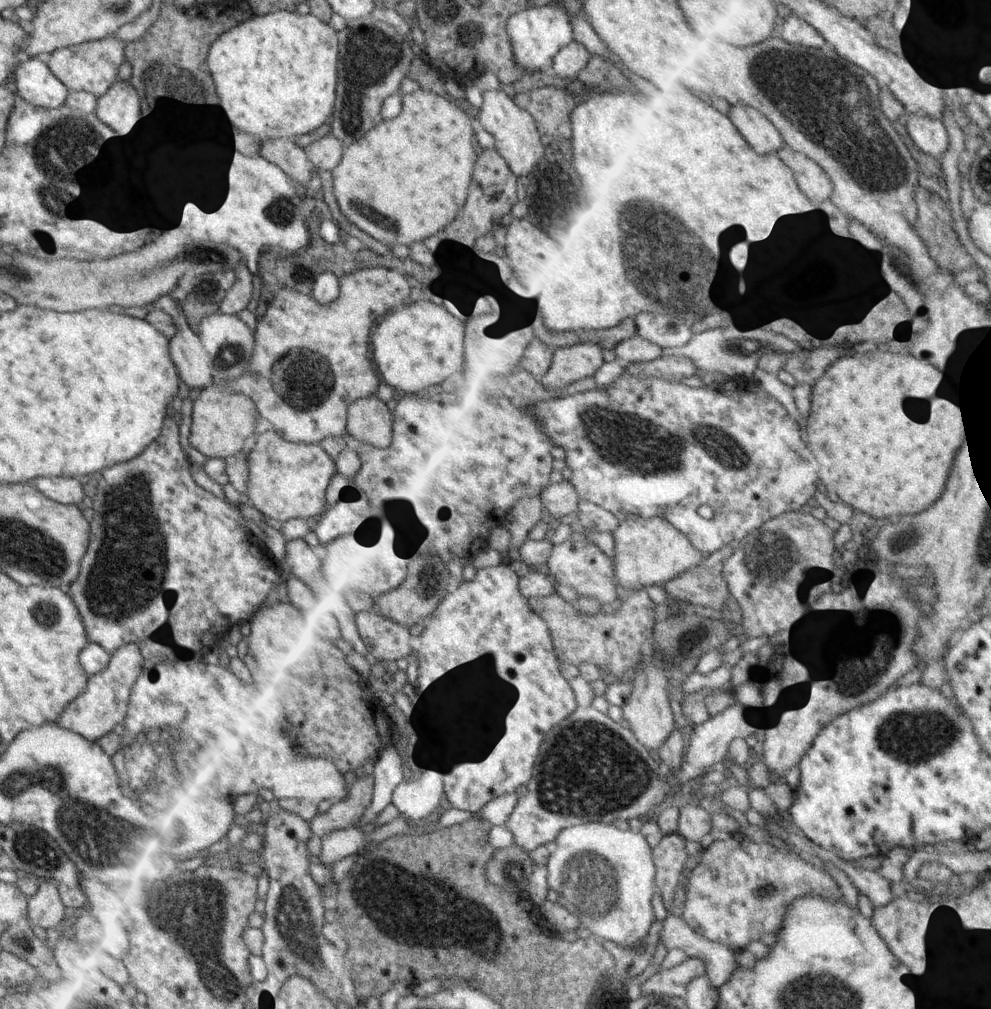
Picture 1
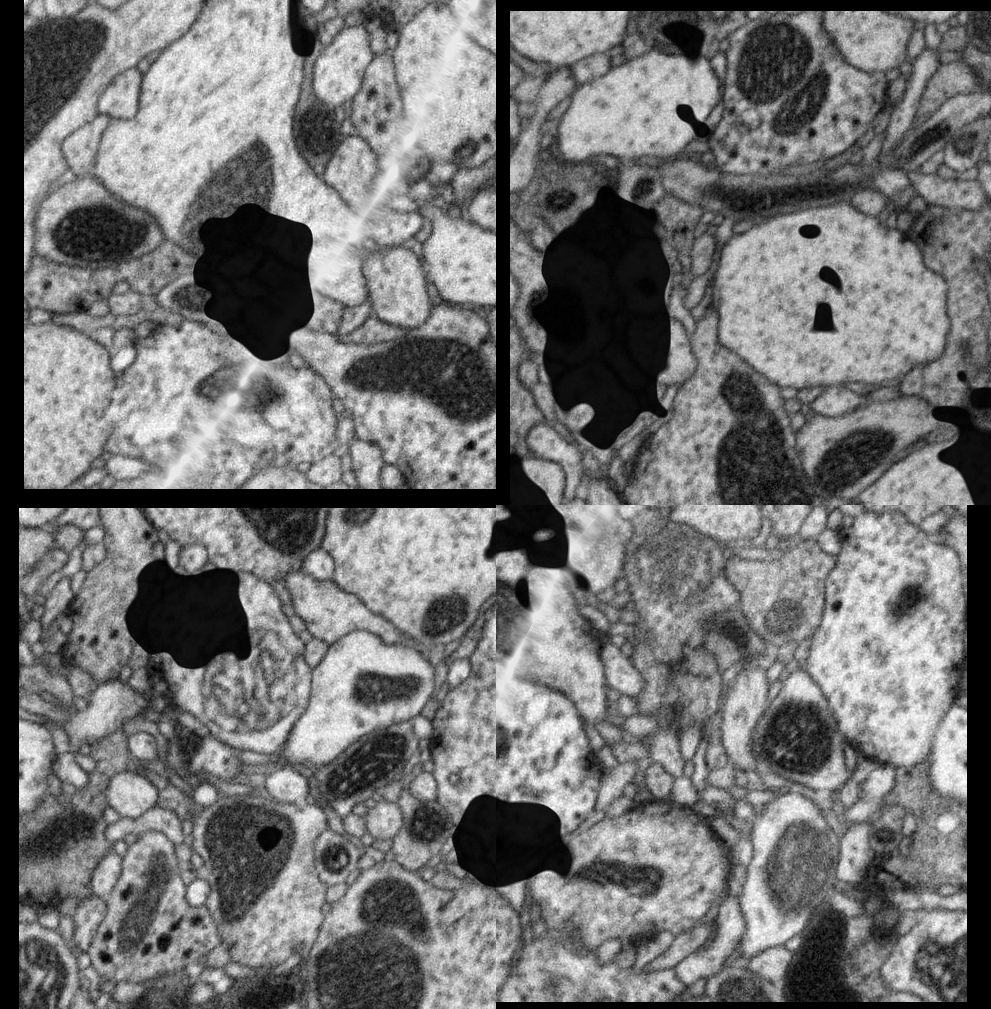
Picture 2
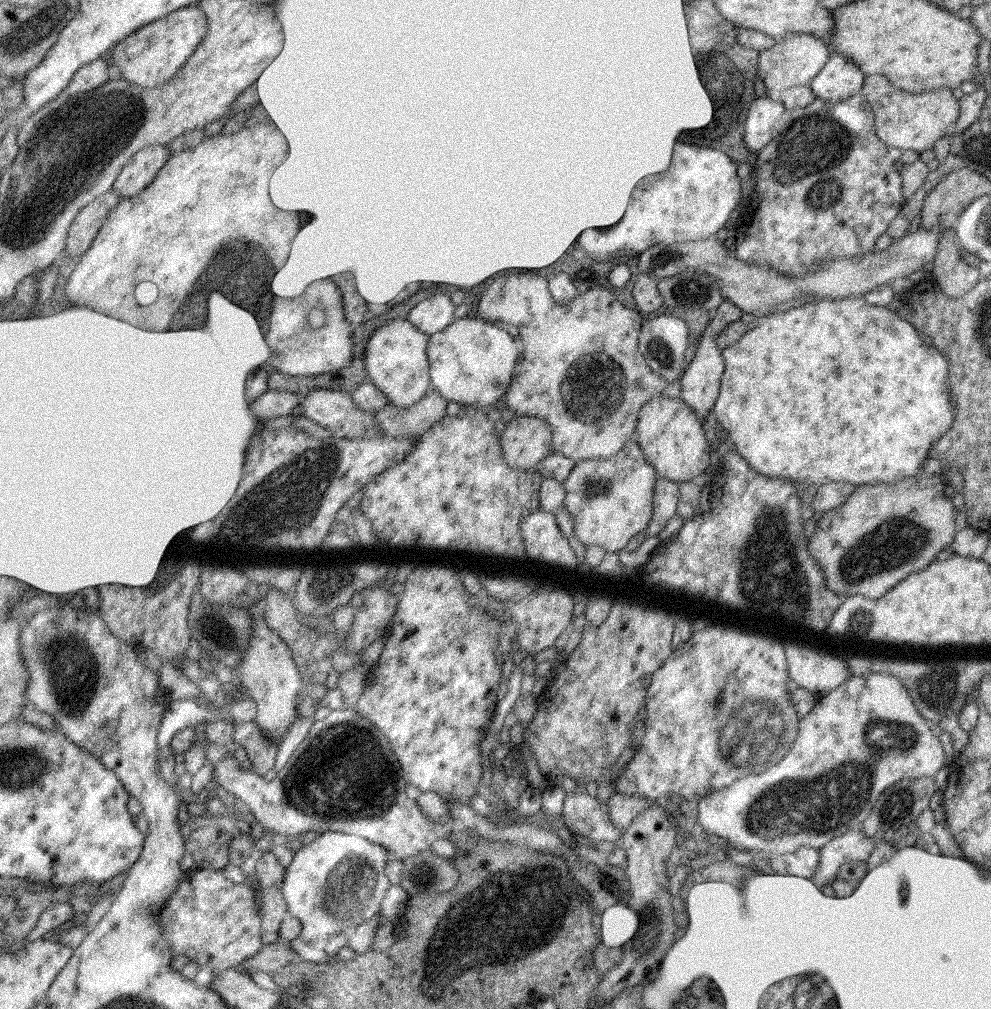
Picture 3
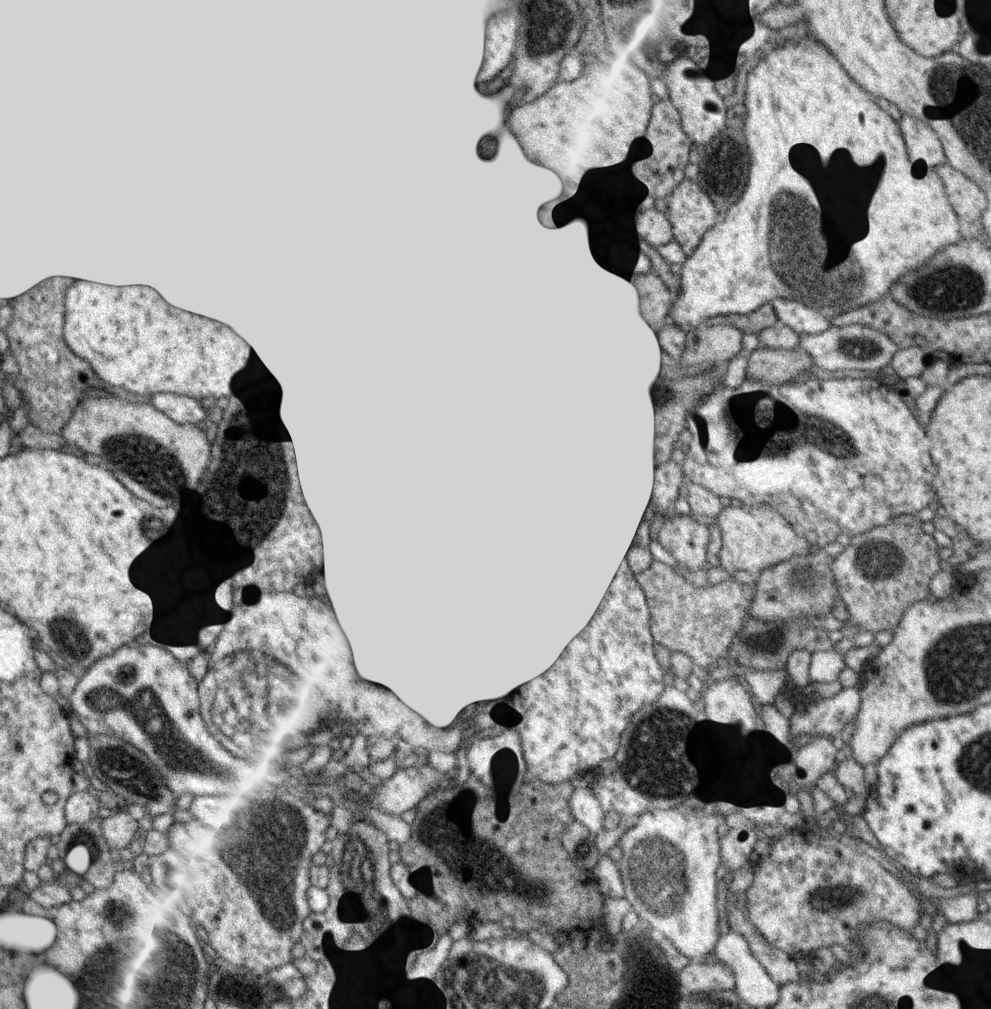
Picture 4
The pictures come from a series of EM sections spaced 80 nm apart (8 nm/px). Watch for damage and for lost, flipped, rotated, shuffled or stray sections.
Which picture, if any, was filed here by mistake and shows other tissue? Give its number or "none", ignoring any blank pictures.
none

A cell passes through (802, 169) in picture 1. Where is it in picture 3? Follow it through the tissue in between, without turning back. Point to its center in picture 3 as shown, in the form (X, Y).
(86, 225)

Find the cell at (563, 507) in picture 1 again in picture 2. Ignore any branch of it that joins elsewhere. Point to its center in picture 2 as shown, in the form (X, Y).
(365, 458)

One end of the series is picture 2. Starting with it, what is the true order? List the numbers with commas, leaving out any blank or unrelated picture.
2, 4, 1, 3

